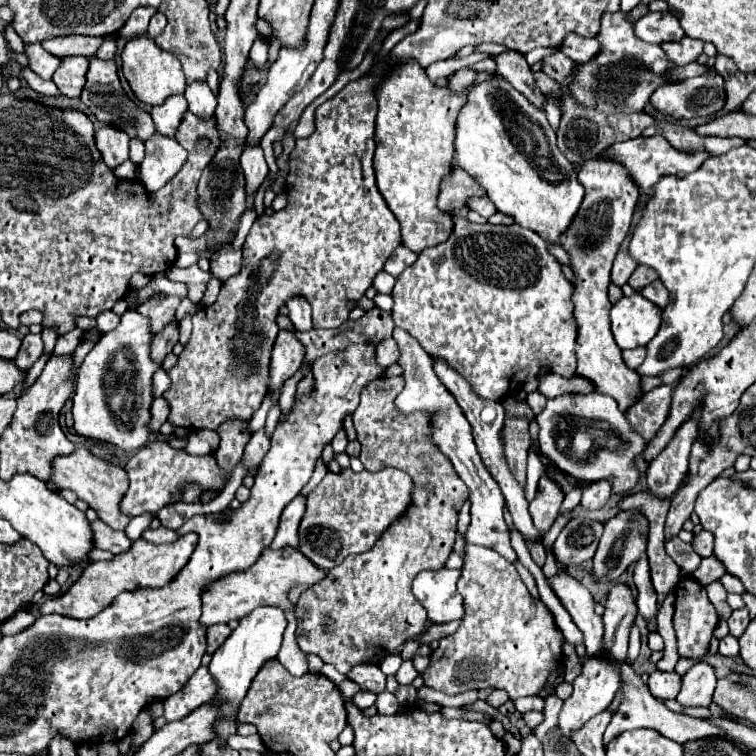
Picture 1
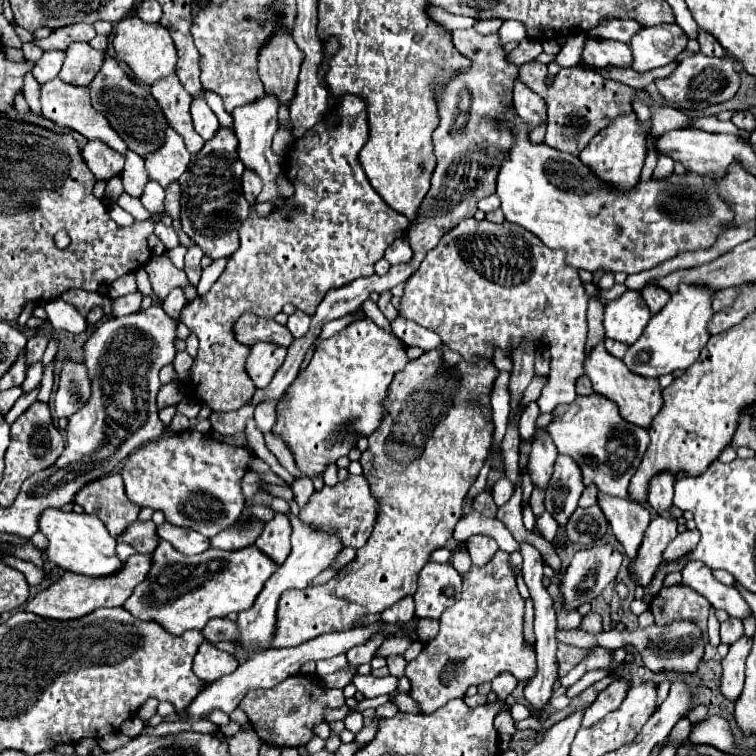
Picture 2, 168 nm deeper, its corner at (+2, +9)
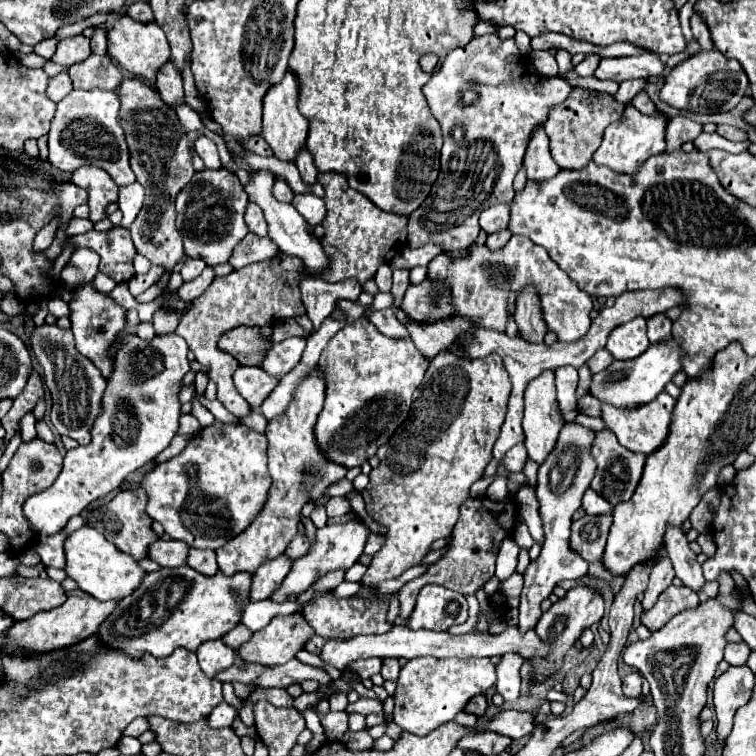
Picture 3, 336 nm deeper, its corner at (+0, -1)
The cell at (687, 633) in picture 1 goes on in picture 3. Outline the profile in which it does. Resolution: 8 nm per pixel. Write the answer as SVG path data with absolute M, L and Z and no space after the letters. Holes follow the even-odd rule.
M670 585L656 601L656 605L642 615L642 623L650 631L662 629L674 615L684 609L692 609L698 605L698 595L688 587L674 587Z

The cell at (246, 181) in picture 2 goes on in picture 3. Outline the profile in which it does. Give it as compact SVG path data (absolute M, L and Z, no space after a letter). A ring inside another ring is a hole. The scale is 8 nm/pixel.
M248 203L246 225L248 225L248 231L258 235L258 237L266 237L268 235L268 223L266 223L266 219L262 215L262 209L256 203Z

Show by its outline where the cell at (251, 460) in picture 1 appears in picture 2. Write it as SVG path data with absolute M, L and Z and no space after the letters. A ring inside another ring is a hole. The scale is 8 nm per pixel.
M276 399L274 401L264 401L256 407L256 413L254 413L254 421L258 425L258 429L262 433L268 433L276 421Z

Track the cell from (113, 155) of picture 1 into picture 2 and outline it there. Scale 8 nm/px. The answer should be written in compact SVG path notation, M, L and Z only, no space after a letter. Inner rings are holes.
M88 141L82 149L82 157L88 163L90 171L96 175L96 179L112 179L118 175L124 167L124 155L114 153L112 147L104 145L104 141Z

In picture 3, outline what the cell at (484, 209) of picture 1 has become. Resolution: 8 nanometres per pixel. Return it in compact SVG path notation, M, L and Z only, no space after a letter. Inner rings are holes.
M494 205L486 211L482 211L480 215L480 229L486 233L486 235L492 235L492 233L498 233L502 229L508 227L508 219L510 219L510 207L508 205Z

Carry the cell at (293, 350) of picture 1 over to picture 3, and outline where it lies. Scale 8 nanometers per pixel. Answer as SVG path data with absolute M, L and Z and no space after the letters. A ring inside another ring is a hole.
M238 367L234 373L234 385L248 401L250 409L258 409L266 395L270 395L270 391L278 385L278 381L266 375L260 367Z

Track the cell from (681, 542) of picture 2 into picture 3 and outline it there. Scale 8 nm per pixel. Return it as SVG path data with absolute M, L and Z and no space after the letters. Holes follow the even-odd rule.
M662 557L662 561L656 563L650 571L650 581L642 599L642 611L648 611L650 607L654 607L658 595L672 585L672 579L674 579L674 567L668 557Z

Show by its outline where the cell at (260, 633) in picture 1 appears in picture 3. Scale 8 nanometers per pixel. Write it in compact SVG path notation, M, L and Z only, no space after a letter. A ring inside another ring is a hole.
M346 521L346 523L334 523L334 525L326 525L324 529L316 531L316 541L312 543L310 551L292 563L290 573L286 575L282 587L278 591L272 593L272 601L286 601L288 595L298 595L302 591L306 591L316 579L320 579L322 575L326 575L328 571L336 571L336 569L350 569L358 557L364 551L364 545L368 541L370 529L364 523L354 523L354 521Z

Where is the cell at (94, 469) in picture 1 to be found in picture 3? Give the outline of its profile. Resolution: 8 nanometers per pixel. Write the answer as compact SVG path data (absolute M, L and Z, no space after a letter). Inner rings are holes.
M122 489L108 503L104 503L98 511L90 513L90 525L100 531L110 543L114 543L120 551L132 555L136 561L148 557L148 545L158 539L152 531L152 519L146 515L146 491L138 489Z

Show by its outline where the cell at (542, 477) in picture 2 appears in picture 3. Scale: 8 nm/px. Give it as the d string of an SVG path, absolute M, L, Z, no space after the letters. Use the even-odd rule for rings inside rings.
M544 371L538 375L534 381L528 383L526 393L524 393L524 419L522 419L522 429L526 435L526 451L532 461L538 465L546 459L546 455L554 449L558 433L564 425L564 417L560 413L558 401L556 401L556 387L554 387L554 371Z

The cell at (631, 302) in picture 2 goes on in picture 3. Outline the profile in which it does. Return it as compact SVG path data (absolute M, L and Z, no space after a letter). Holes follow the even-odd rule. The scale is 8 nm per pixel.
M638 317L616 327L608 337L606 349L614 359L628 361L642 355L642 351L646 351L648 345L650 343L646 337L646 319Z

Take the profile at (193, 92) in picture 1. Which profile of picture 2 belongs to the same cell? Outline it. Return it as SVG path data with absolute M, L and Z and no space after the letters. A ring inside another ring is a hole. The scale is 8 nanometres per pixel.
M194 97L192 101L192 119L194 119L194 129L196 133L208 141L214 137L216 129L220 127L216 115L212 113L212 109L208 107L208 103L202 97Z

